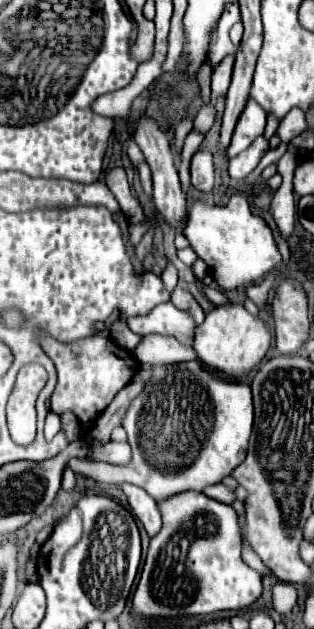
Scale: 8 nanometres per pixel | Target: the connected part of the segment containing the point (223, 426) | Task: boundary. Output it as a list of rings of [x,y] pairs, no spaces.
[[[197,359],[175,363],[175,365],[155,365],[151,367],[151,381],[147,387],[131,401],[123,417],[123,427],[129,435],[129,445],[133,459],[127,465],[113,465],[105,462],[71,459],[69,467],[75,473],[93,477],[99,483],[135,483],[145,489],[155,501],[163,501],[181,491],[203,491],[207,485],[219,483],[227,477],[247,455],[247,445],[253,429],[253,401],[251,387],[247,383],[235,383],[221,379],[207,371]]]

